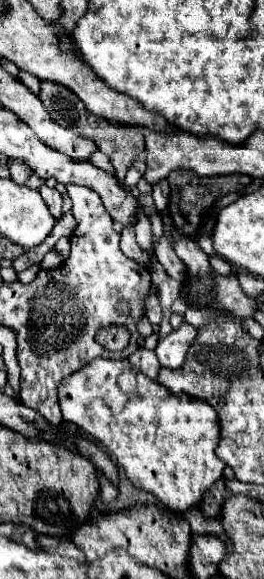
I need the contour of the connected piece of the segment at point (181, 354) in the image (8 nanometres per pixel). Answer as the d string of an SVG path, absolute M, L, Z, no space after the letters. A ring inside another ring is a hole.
M183 323L177 331L171 331L167 337L163 337L155 349L157 359L163 367L179 369L183 365L183 359L187 355L187 349L193 345L197 337L197 329L189 323Z

